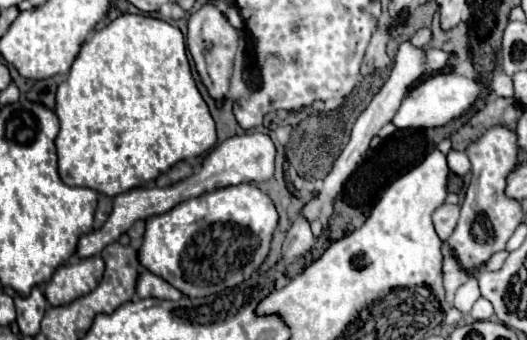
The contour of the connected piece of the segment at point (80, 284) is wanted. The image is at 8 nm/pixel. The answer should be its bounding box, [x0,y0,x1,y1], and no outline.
[44,255,106,305]

